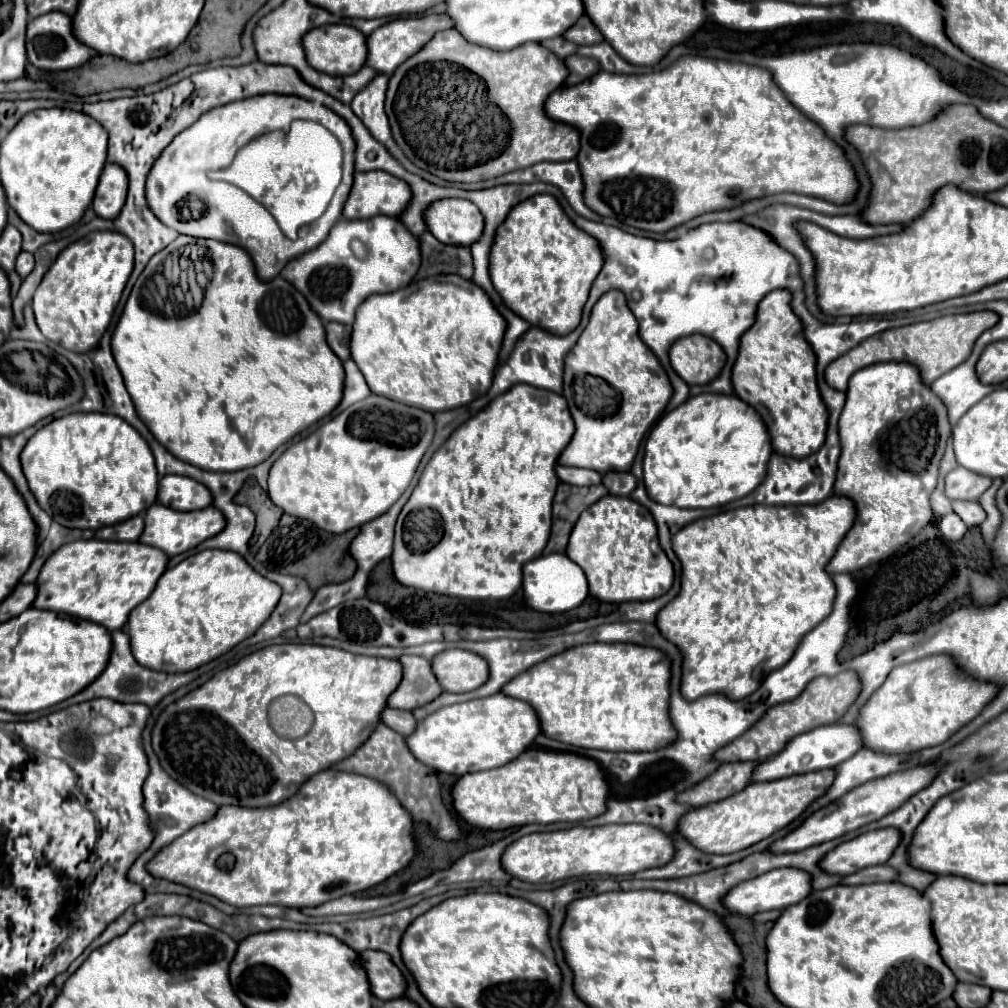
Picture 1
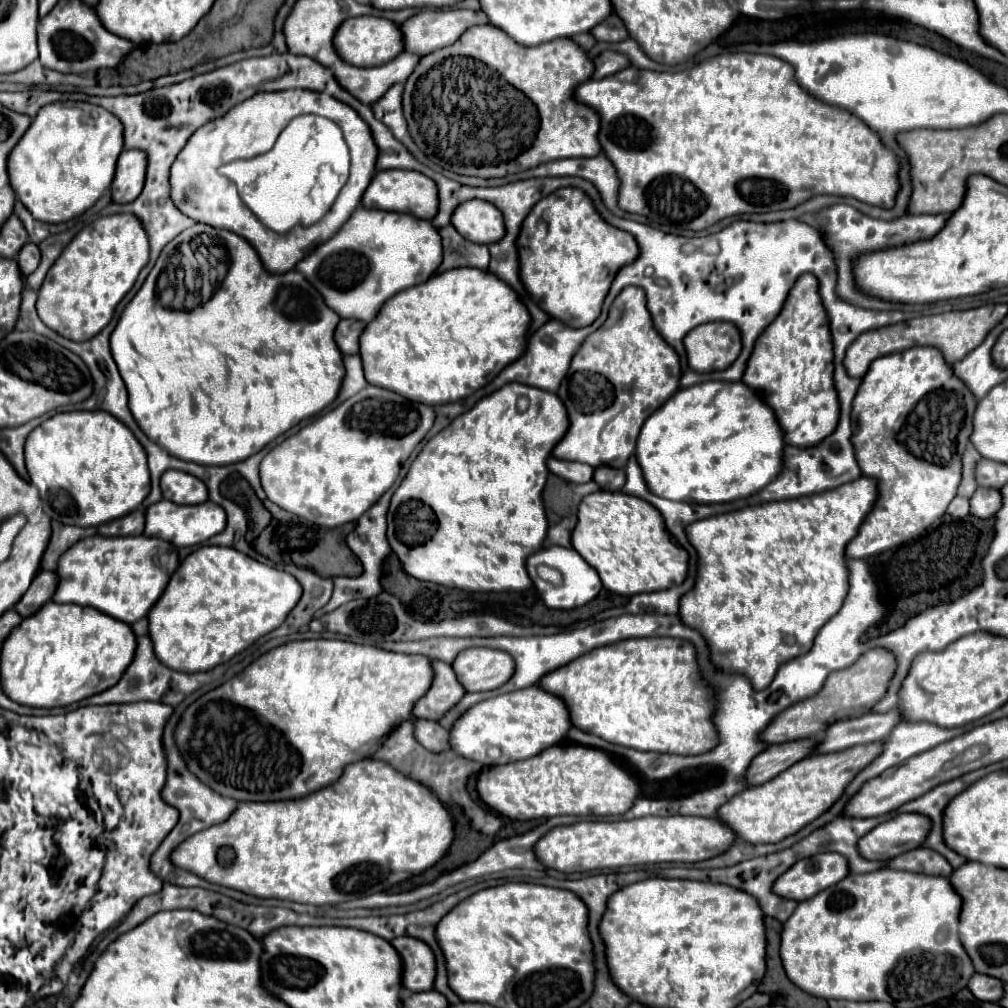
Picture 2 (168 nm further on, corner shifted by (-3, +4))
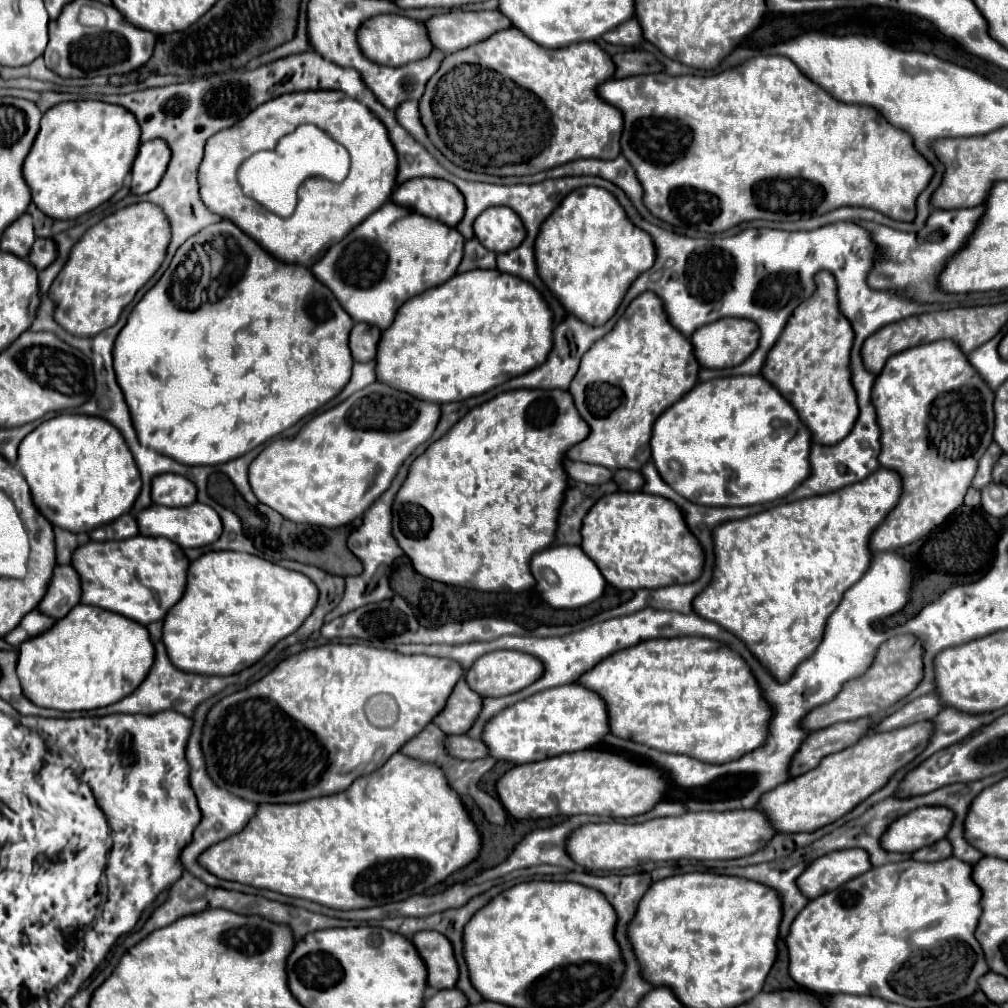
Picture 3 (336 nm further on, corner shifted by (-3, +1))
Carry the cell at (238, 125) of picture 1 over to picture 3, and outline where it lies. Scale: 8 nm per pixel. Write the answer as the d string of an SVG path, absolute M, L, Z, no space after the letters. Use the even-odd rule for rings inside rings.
M299 91L275 97L273 101L253 109L233 127L211 135L205 143L205 155L197 169L197 183L199 197L211 213L235 223L271 257L283 263L311 267L331 243L341 241L345 233L349 233L355 225L369 217L369 213L377 211L389 199L395 187L395 175L395 149L387 137L387 129L369 109L341 91ZM303 123L313 123L327 131L335 141L343 143L351 155L351 169L349 177L341 185L327 187L327 183L321 179L305 181L293 217L279 221L279 217L265 213L265 209L261 209L261 205L255 201L243 197L235 181L235 171L241 161L257 151L273 149L283 135L291 133L297 125Z

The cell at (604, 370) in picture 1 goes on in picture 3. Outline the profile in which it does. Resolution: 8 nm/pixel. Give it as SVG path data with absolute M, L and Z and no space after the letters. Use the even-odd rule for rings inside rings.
M647 291L635 297L625 309L617 325L581 357L577 375L571 381L569 393L583 421L589 425L589 435L567 451L567 459L595 463L611 471L635 469L639 471L649 461L649 439L655 419L675 401L679 401L697 383L699 365L693 357L693 347L677 329L673 329L663 313L659 297Z

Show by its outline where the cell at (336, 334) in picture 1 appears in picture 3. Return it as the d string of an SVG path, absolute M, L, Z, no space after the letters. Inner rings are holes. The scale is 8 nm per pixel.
M355 323L349 333L349 349L355 361L373 361L377 343L381 337L381 329L367 325L367 323Z

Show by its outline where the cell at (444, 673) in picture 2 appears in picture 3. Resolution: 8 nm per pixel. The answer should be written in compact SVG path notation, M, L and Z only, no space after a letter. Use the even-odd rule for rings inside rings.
M459 679L447 697L445 709L433 719L433 723L445 735L463 735L481 711L481 697L471 691L465 679Z

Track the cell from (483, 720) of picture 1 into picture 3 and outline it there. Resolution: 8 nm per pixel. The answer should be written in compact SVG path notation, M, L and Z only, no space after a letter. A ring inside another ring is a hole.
M561 685L553 689L545 689L517 701L503 711L499 711L493 719L489 719L483 727L481 741L487 745L489 755L497 761L511 761L511 763L531 763L541 761L553 755L571 753L579 749L587 749L597 745L609 733L607 727L607 713L603 701L583 689L581 685Z

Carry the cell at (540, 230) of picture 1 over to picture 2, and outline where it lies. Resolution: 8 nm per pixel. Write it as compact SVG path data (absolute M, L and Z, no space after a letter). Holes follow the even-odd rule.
M559 188L547 198L543 198L541 202L537 202L529 218L523 222L523 230L517 244L519 244L519 256L521 256L521 278L529 294L535 300L539 300L539 306L551 318L557 318L573 328L589 326L599 318L603 300L613 284L615 274L639 256L637 240L629 232L607 224L597 212L593 200L579 188Z

